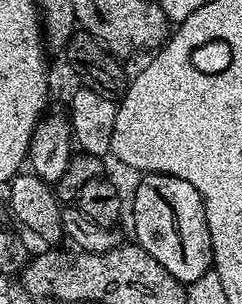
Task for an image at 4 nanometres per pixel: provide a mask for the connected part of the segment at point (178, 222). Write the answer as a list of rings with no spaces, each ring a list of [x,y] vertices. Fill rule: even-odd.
[[[159,172],[153,173],[149,178],[152,179],[145,186],[137,188],[136,199],[132,202],[132,222],[136,225],[135,241],[143,250],[149,250],[154,258],[178,281],[191,284],[203,276],[213,265],[212,237],[210,236],[210,228],[206,220],[204,201],[199,192],[186,180],[173,178],[170,174]],[[167,222],[172,225],[176,238],[160,238],[159,232],[156,231],[156,225],[164,226]]]

